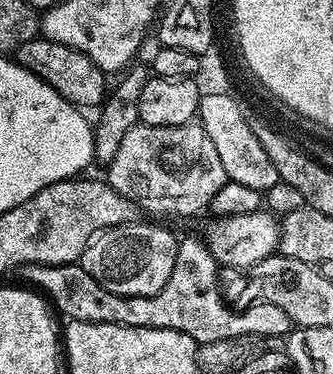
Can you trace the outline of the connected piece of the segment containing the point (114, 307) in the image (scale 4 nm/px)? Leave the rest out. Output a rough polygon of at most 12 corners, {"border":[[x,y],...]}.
{"border":[[182,238],[152,296],[108,292],[81,264],[20,274],[76,322],[175,330],[196,343],[282,338],[276,304],[231,308],[220,267]]}

